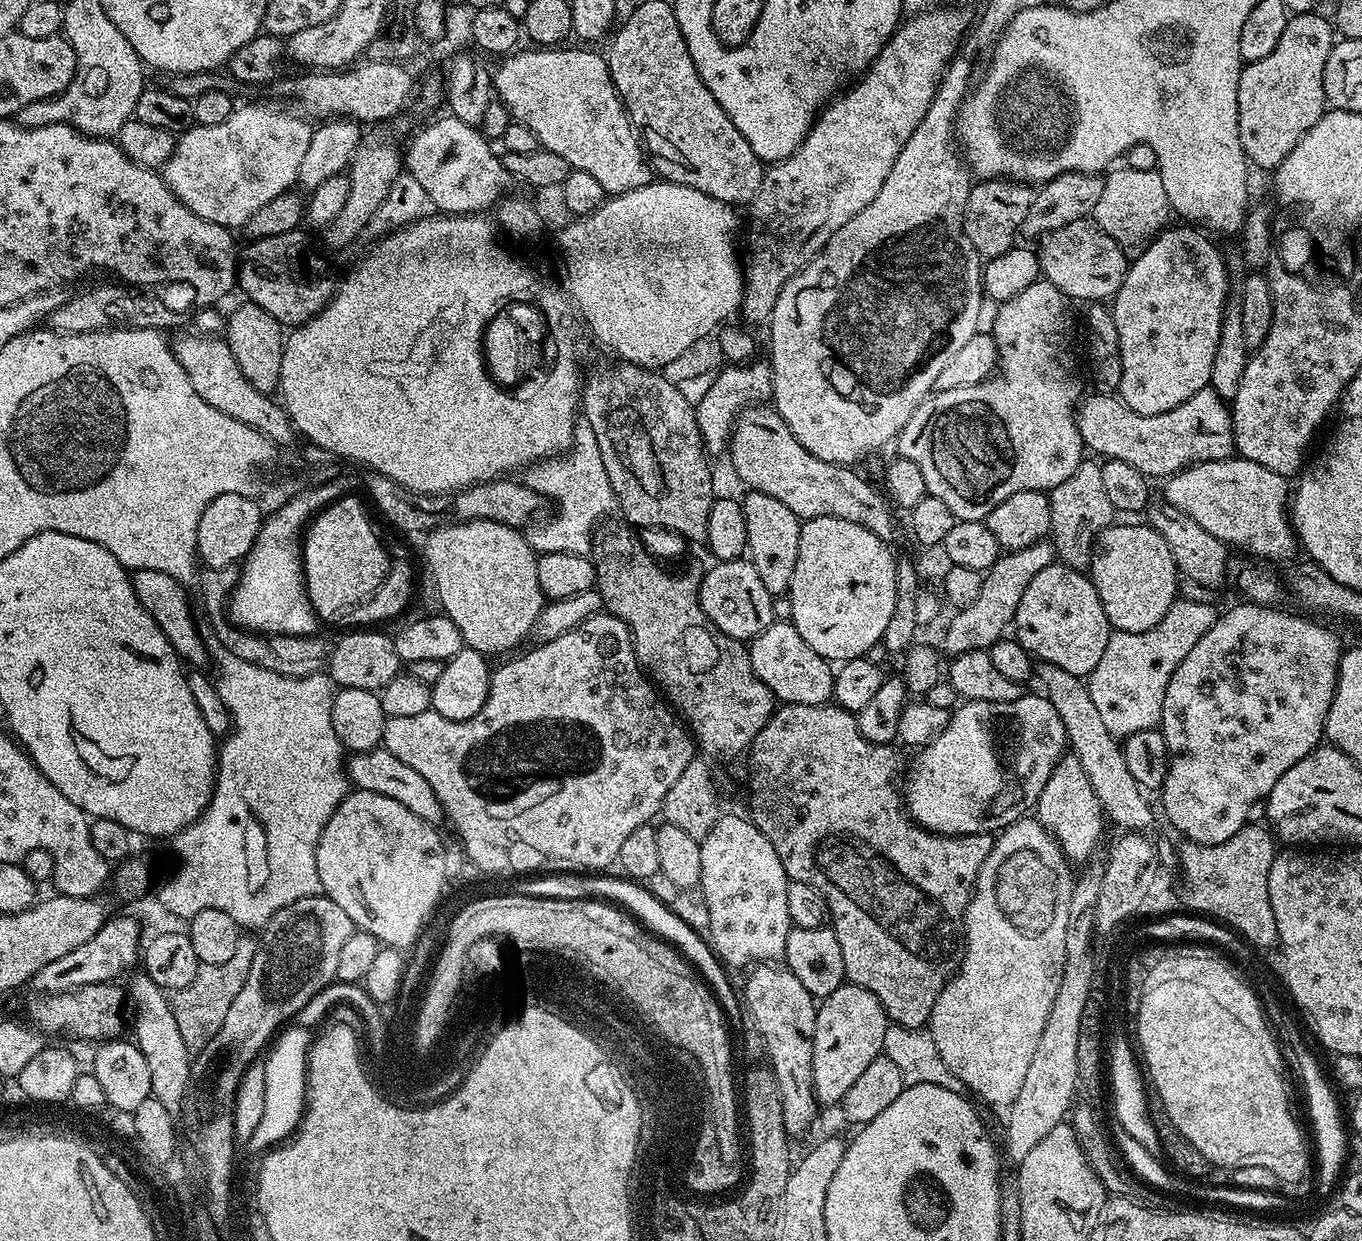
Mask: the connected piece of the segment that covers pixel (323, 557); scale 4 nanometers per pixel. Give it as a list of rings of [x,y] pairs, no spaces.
[[[345,494],[338,500],[332,501],[309,523],[304,534],[304,581],[308,587],[308,597],[317,617],[335,617],[354,604],[360,604],[366,597],[371,596],[374,589],[383,582],[388,572],[390,555],[384,549],[368,512],[355,500],[355,495]]]

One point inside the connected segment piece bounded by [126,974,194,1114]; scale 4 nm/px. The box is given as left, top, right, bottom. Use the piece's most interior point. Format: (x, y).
(157, 1035)

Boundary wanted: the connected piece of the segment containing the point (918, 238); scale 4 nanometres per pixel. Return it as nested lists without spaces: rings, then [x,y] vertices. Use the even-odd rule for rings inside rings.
[[[963,54],[953,56],[934,94],[934,102],[930,102],[930,110],[926,110],[926,118],[918,122],[918,130],[910,134],[910,142],[902,146],[902,154],[898,154],[894,166],[890,166],[890,174],[886,174],[886,182],[882,182],[878,198],[874,198],[874,202],[870,202],[866,210],[854,214],[854,218],[850,218],[850,222],[846,222],[846,226],[842,226],[842,230],[838,230],[838,234],[834,234],[834,238],[826,242],[823,250],[802,271],[794,274],[794,278],[790,278],[786,286],[782,286],[782,294],[778,294],[776,309],[767,325],[768,340],[772,343],[771,403],[793,431],[794,438],[815,458],[822,458],[822,462],[856,466],[863,456],[870,455],[875,448],[880,448],[883,444],[891,445],[906,426],[906,422],[910,422],[918,405],[933,395],[938,374],[942,374],[942,369],[953,360],[954,354],[958,354],[958,350],[962,350],[962,346],[966,346],[966,342],[970,342],[970,338],[977,334],[978,306],[982,299],[982,260],[973,248],[969,233],[964,233],[967,200],[974,185],[974,176],[962,159],[961,149],[954,139],[956,114],[964,105],[964,98],[970,91],[970,81],[973,79],[971,76],[971,58]]]

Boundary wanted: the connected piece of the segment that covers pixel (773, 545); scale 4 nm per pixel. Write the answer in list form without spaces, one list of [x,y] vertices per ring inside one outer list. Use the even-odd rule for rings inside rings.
[[[749,491],[747,495],[748,497],[743,497],[742,500],[744,517],[746,518],[746,534],[748,535],[746,552],[752,561],[754,570],[758,570],[758,578],[762,578],[766,590],[770,590],[770,594],[774,598],[780,598],[783,592],[785,595],[791,589],[794,566],[798,566],[798,538],[800,537],[802,520],[794,514],[793,510],[790,510],[789,506],[784,506],[782,502],[778,502],[769,494]]]

